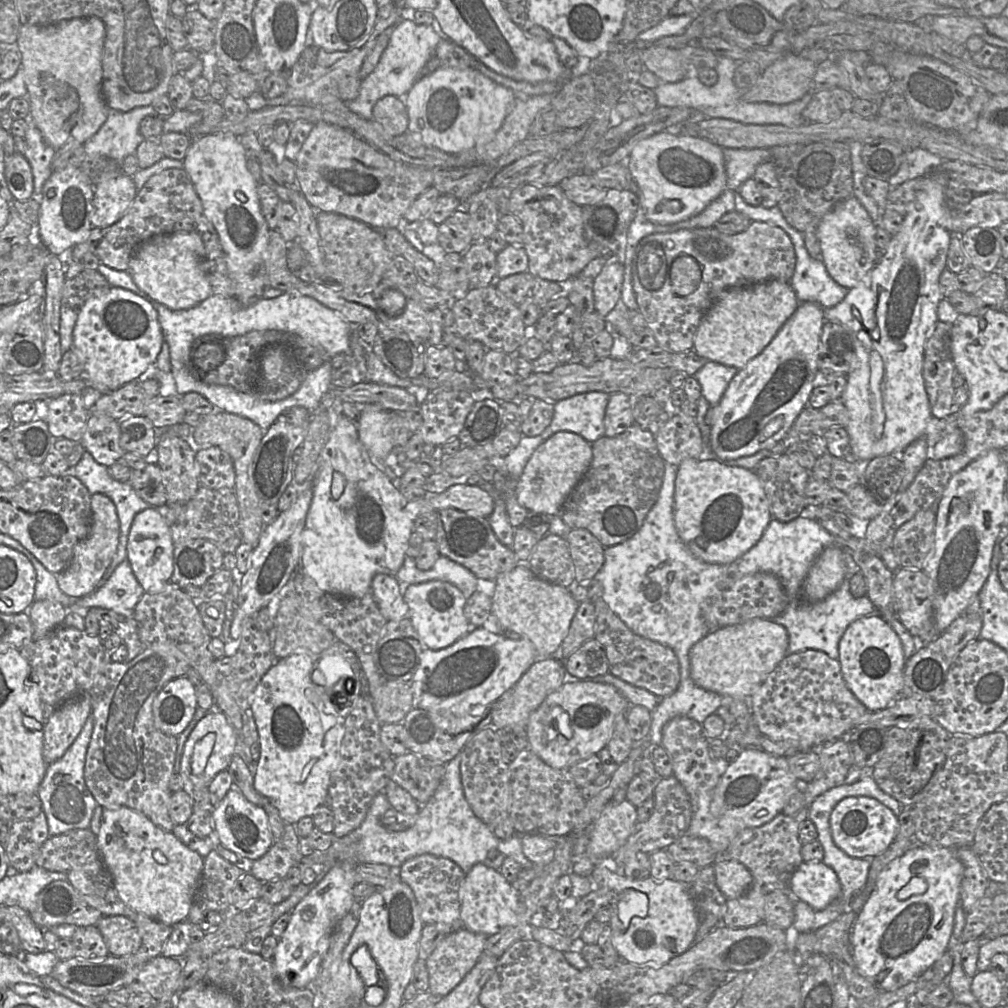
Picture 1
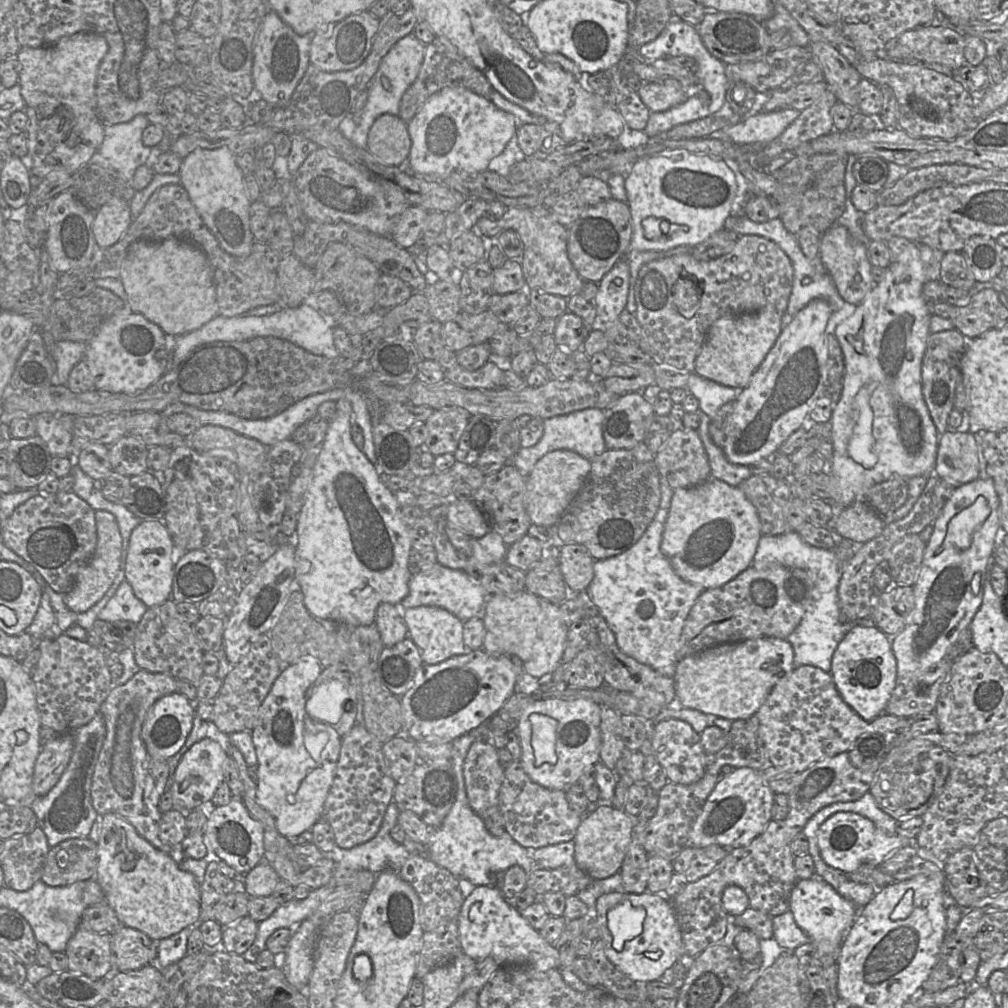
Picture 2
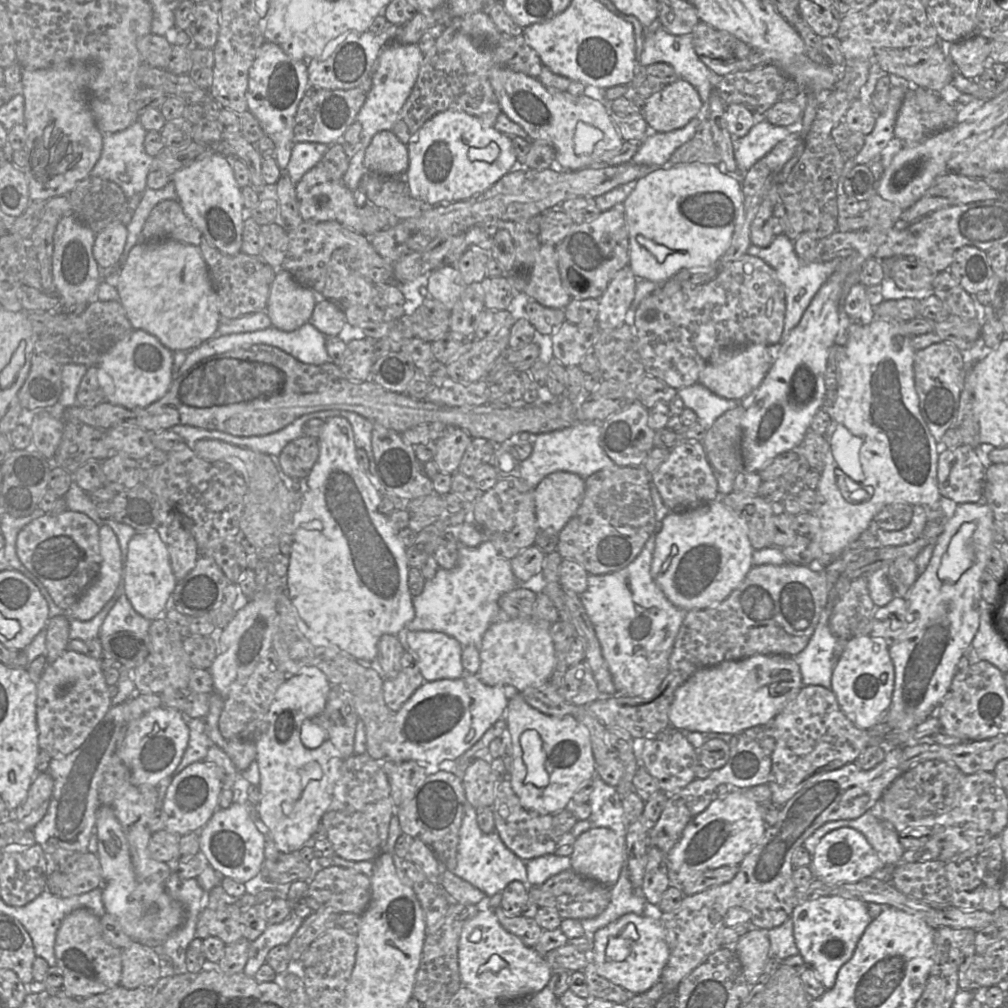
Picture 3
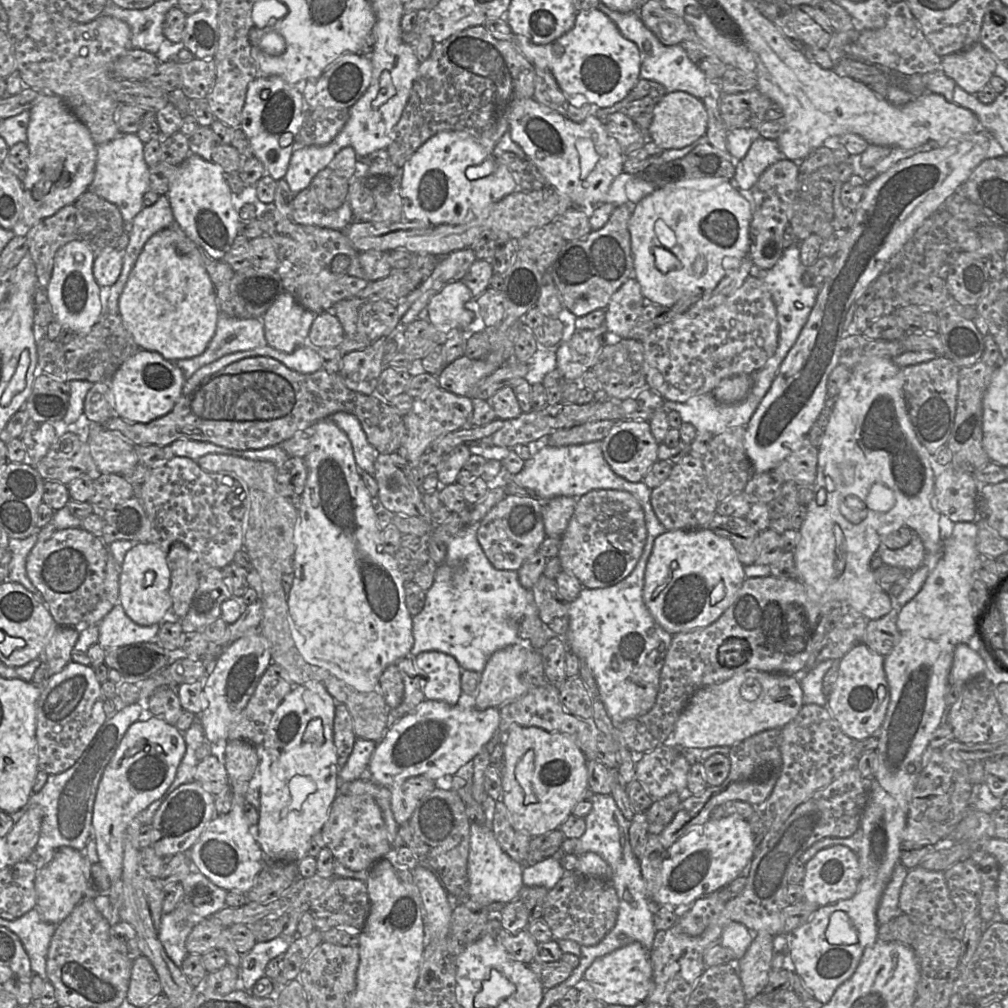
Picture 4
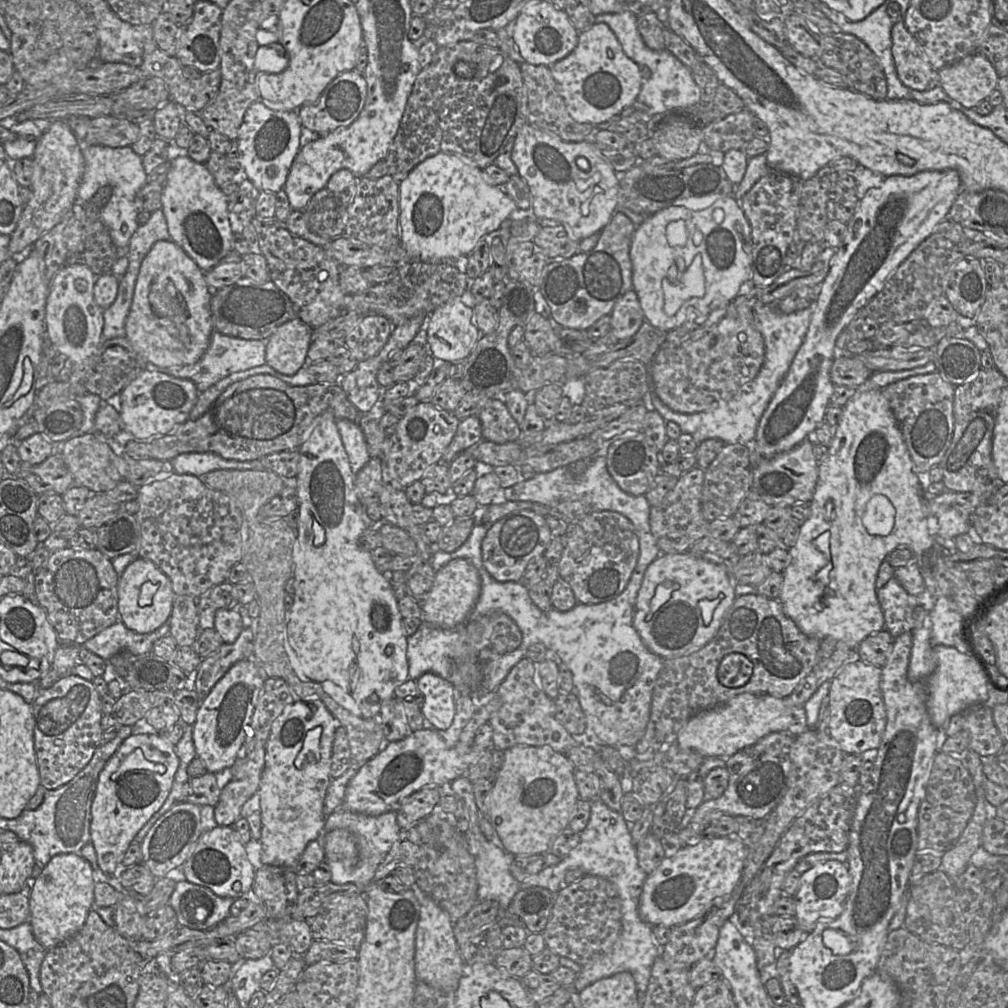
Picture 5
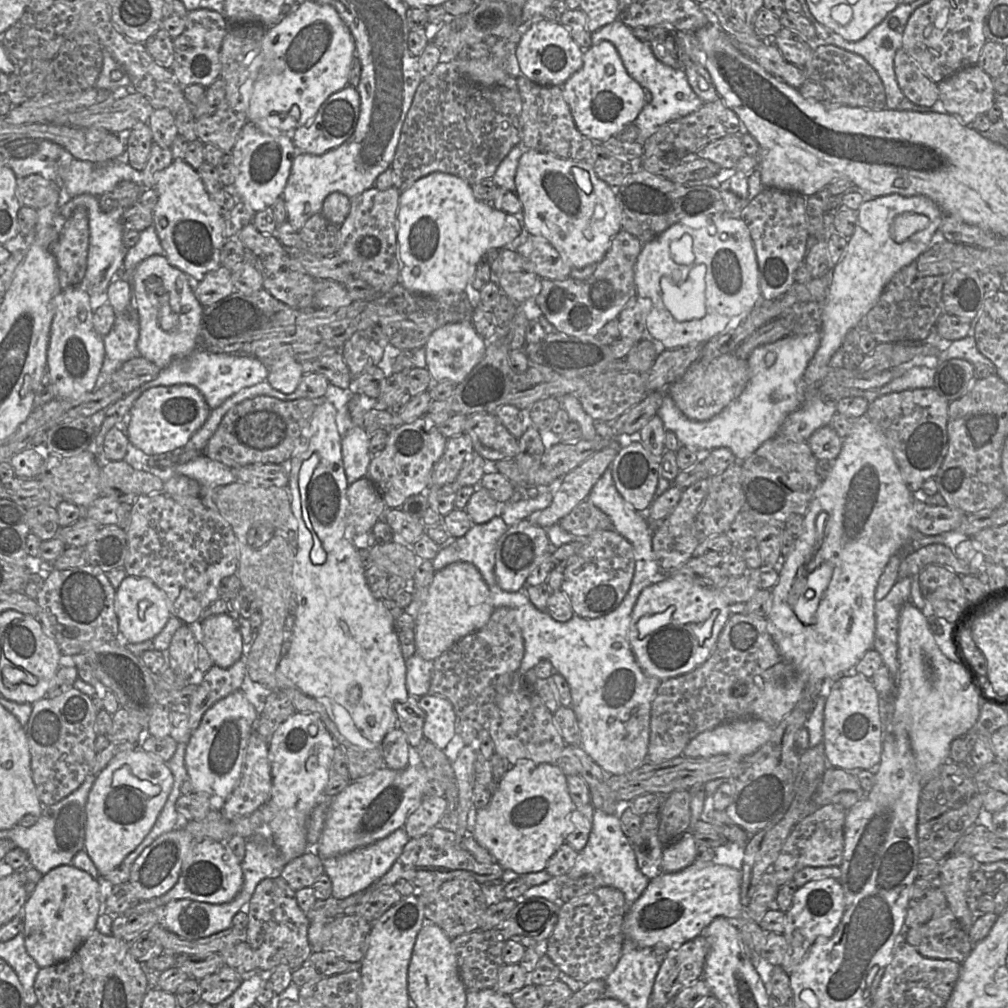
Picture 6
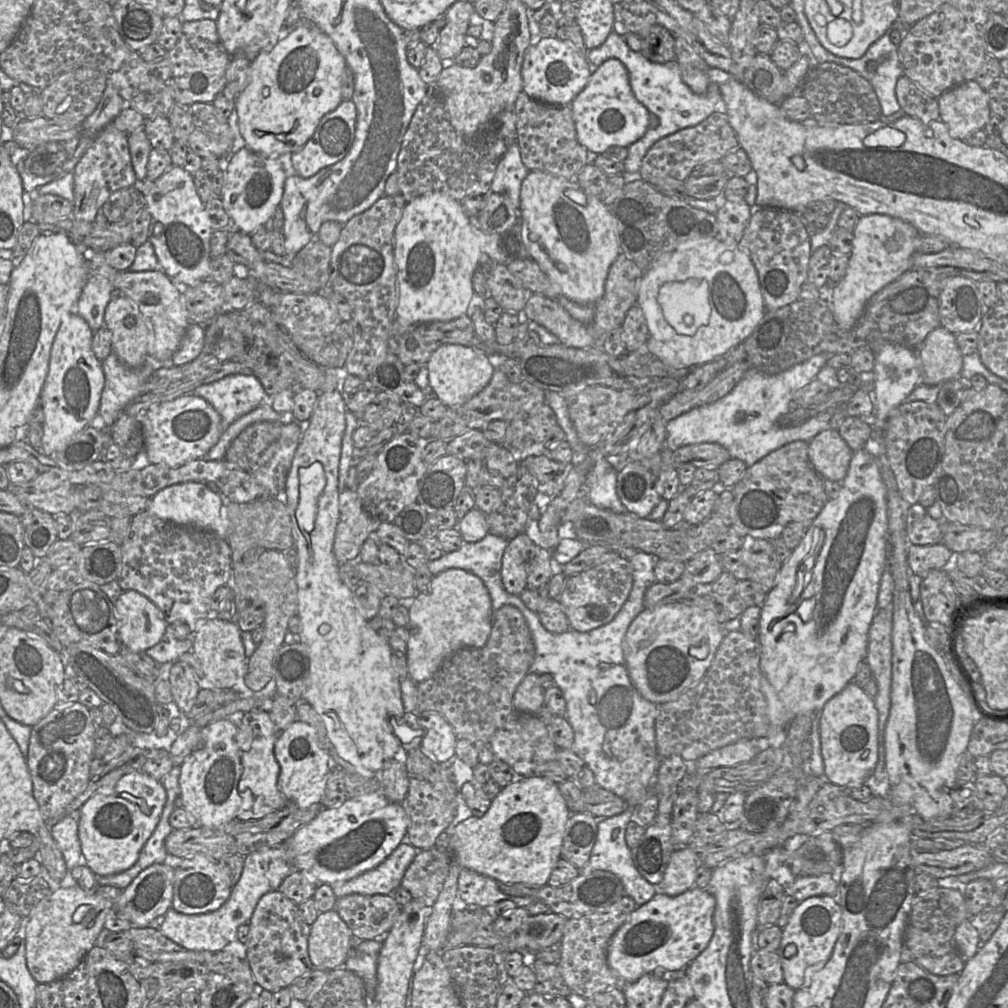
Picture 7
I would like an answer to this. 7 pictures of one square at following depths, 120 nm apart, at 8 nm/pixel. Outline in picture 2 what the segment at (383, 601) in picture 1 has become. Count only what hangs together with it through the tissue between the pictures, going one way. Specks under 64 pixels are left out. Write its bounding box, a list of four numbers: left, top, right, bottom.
[375,603,408,647]

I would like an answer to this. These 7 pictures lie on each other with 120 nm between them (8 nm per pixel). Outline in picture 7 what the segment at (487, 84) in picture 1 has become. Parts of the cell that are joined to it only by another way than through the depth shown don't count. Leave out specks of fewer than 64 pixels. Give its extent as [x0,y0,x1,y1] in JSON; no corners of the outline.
[394,192,508,327]

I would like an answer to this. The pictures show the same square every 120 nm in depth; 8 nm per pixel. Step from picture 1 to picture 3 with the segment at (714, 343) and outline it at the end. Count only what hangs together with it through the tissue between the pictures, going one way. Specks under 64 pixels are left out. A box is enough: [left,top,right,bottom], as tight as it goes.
[699,344,773,401]

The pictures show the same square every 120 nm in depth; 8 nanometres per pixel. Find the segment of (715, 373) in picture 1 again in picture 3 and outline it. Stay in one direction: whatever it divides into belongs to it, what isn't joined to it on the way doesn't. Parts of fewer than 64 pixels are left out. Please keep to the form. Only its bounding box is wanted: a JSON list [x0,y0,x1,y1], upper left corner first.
[677,382,745,430]

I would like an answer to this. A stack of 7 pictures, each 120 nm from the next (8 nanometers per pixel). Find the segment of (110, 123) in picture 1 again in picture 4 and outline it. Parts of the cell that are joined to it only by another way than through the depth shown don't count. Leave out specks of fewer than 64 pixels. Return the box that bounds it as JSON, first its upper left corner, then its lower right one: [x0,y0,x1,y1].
[89,133,150,223]

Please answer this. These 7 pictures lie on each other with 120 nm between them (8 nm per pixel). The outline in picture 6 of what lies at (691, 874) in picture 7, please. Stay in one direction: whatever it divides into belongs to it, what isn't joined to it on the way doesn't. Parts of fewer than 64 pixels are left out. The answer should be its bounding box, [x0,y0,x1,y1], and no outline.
[662,831,697,872]

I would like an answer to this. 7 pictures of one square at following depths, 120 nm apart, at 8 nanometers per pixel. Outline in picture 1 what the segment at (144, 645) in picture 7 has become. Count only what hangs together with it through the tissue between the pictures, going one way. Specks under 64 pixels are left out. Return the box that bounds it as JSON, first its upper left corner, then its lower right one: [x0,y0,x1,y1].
[126,507,174,594]

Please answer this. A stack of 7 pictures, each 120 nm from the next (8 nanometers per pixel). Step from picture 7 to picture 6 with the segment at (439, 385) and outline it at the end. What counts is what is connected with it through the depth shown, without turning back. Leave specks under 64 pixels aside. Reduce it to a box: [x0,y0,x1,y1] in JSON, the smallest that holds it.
[425,321,486,384]

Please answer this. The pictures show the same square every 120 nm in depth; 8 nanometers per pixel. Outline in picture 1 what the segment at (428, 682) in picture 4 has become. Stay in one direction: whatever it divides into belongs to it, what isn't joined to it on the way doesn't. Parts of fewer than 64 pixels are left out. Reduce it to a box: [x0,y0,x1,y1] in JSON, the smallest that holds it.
[404,580,472,651]

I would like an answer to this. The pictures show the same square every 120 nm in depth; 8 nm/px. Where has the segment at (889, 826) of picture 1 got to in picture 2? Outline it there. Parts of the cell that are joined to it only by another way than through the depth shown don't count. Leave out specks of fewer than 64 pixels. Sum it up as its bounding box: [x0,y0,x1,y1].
[819,811,914,874]

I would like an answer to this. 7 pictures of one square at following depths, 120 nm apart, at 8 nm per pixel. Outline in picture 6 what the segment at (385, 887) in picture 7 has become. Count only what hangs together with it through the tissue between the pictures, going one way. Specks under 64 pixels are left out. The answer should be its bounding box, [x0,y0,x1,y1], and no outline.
[324,828,409,899]

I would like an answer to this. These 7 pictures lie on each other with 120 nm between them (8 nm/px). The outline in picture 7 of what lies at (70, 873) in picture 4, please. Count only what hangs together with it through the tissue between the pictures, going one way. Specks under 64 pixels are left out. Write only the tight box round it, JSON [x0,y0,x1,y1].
[25,884,114,984]

